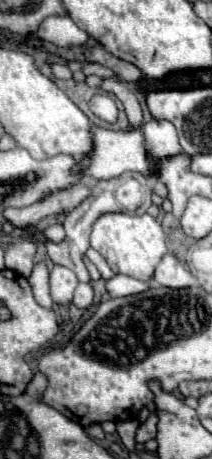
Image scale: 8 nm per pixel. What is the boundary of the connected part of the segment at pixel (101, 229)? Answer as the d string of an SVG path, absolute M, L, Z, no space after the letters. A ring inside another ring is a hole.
M109 212L99 216L91 232L91 248L95 248L115 274L125 274L137 280L151 280L153 270L167 252L167 236L163 226L149 214Z

